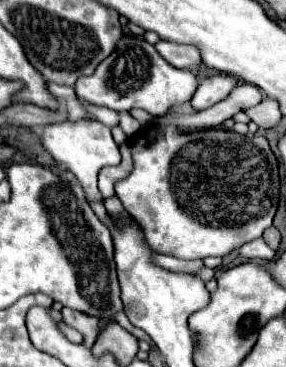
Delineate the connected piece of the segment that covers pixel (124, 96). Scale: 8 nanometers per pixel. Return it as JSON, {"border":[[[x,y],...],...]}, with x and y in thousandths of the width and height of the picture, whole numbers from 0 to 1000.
{"border":[[[437,95],[402,139],[346,172],[318,210],[283,210],[262,226],[262,253],[283,275],[339,292],[381,292],[395,302],[500,297],[535,319],[584,313],[598,292],[654,281],[689,243],[689,210],[654,188],[612,188],[591,177],[535,123],[507,117],[500,101]]]}

